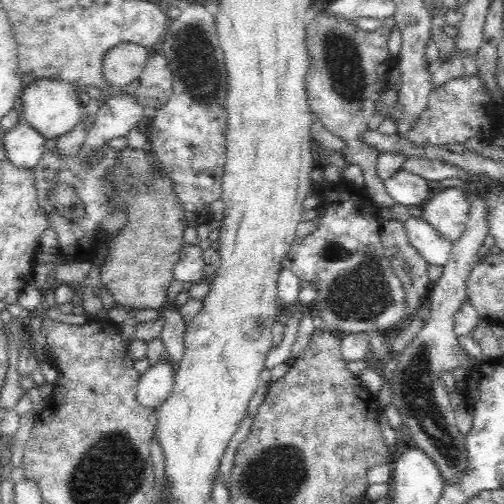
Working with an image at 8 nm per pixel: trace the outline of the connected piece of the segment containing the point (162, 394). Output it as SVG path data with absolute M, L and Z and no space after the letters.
M160 360L140 375L136 387L136 400L154 410L170 396L175 378L175 366L167 360Z

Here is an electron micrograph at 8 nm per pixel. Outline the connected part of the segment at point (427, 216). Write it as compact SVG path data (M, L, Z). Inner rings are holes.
M448 187L428 199L420 216L450 242L456 242L469 218L470 201L460 187Z

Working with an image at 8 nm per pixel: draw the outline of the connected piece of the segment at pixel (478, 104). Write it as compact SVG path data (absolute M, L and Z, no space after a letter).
M460 76L446 82L440 90L433 90L428 100L428 108L422 118L416 121L412 130L406 133L406 139L416 147L436 147L447 144L465 144L473 137L491 140L496 128L489 128L489 120L496 124L496 116L500 116L500 106L490 97L480 76Z

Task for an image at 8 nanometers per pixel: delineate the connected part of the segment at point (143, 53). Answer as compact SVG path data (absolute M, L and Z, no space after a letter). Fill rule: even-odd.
M122 43L111 48L102 62L104 81L114 89L123 89L132 84L144 72L144 65L152 53L152 49L132 43Z

